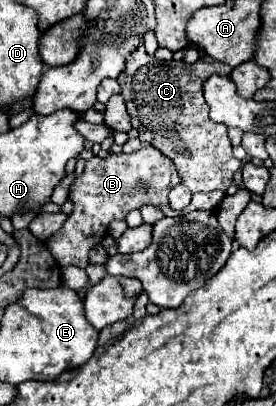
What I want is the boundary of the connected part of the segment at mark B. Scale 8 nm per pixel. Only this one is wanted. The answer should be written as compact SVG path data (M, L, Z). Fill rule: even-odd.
M142 147L140 151L130 155L110 153L106 159L92 157L90 161L86 161L84 173L76 177L76 181L70 185L68 199L72 201L74 209L64 221L64 225L58 229L58 233L48 239L46 245L50 253L62 267L86 267L88 251L102 243L108 225L116 219L124 219L132 209L156 205L164 215L176 215L176 211L168 205L168 191L178 183L180 175L176 173L176 167L166 155L162 155L154 147Z

